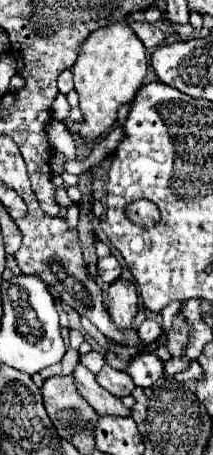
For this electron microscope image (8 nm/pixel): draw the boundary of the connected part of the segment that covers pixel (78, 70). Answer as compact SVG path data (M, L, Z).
M122 17L110 25L104 25L88 35L78 51L78 59L72 65L74 87L80 97L80 109L84 113L84 121L80 127L80 135L86 141L96 139L100 133L108 131L116 123L116 113L124 103L130 103L136 89L140 89L148 67L146 47L136 37L130 27L130 19Z

